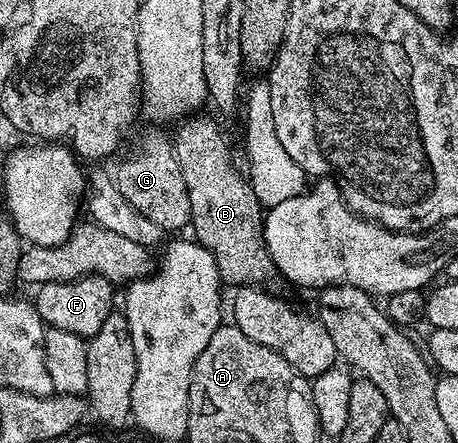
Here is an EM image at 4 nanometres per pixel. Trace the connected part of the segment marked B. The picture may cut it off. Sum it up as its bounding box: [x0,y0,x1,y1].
[173,115,276,287]

